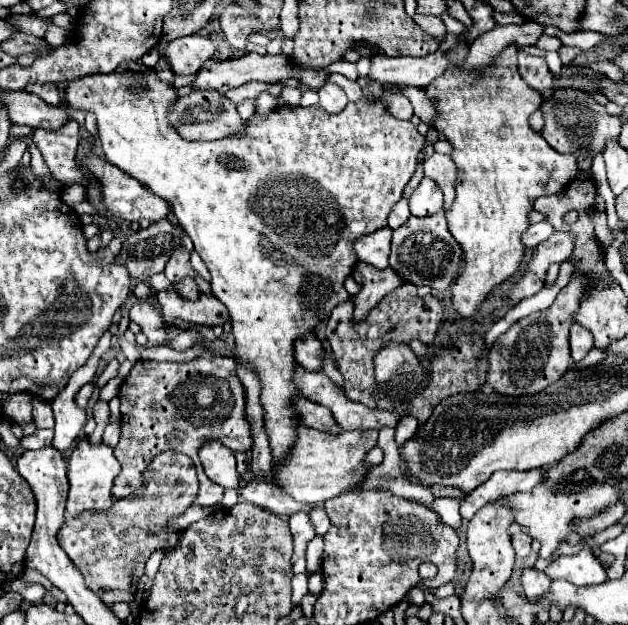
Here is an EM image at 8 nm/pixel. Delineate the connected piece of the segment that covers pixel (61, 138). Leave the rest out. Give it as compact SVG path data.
M70 121L68 125L46 131L36 129L32 135L32 141L40 149L46 165L50 167L52 175L60 181L60 185L80 184L87 185L87 178L76 169L76 147L78 147L78 131L80 125L76 121Z

